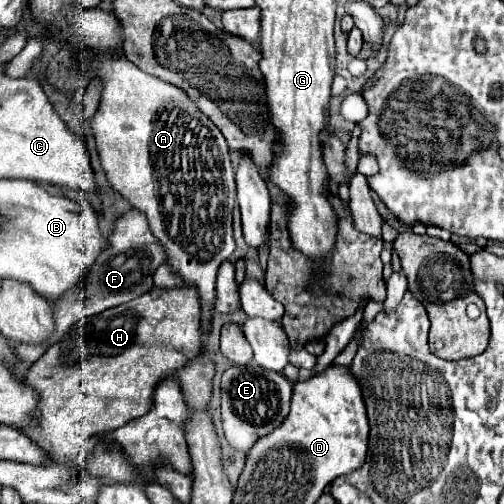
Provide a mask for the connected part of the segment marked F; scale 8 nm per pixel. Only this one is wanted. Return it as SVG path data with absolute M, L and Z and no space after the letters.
M127 211L115 221L115 229L109 235L109 245L99 257L95 259L95 265L91 265L87 273L87 281L79 285L79 289L73 289L67 293L67 297L61 297L59 301L53 301L53 313L55 313L55 337L47 339L47 345L57 343L73 323L87 315L101 313L105 309L117 307L125 301L131 301L133 297L139 297L147 293L153 287L153 273L159 265L165 263L165 253L159 241L153 237L147 225L147 217L143 217L141 211Z

